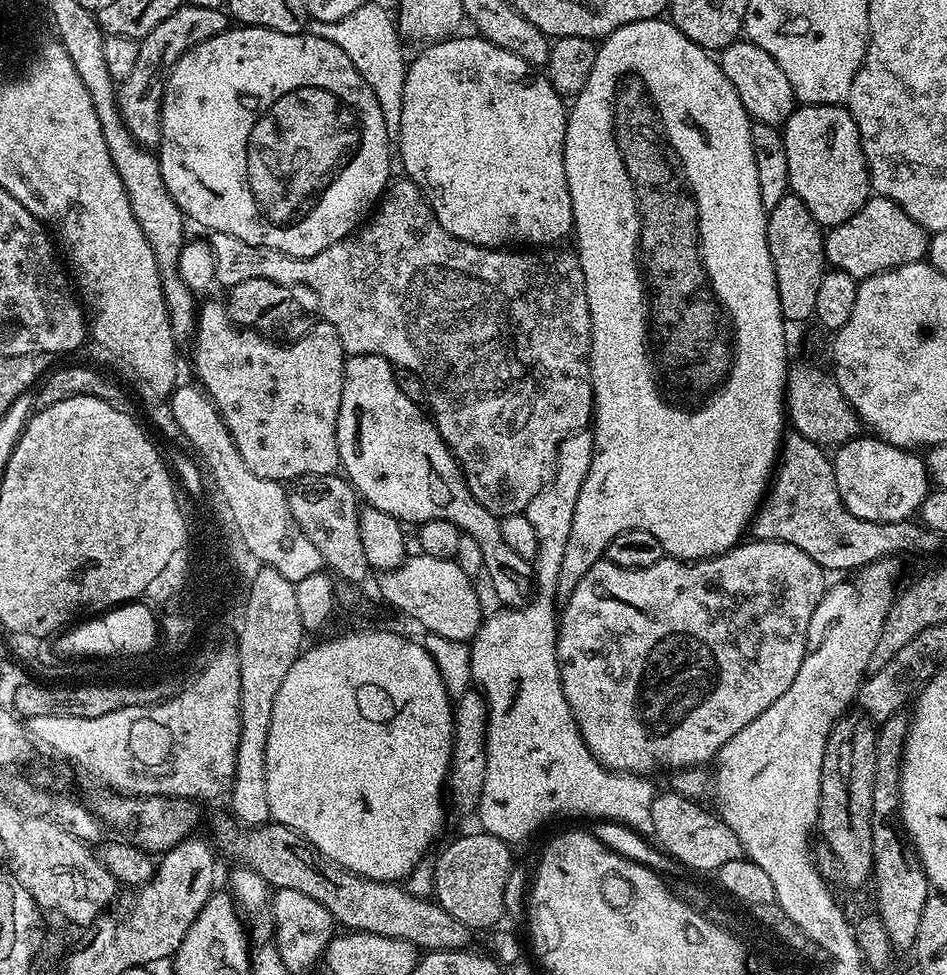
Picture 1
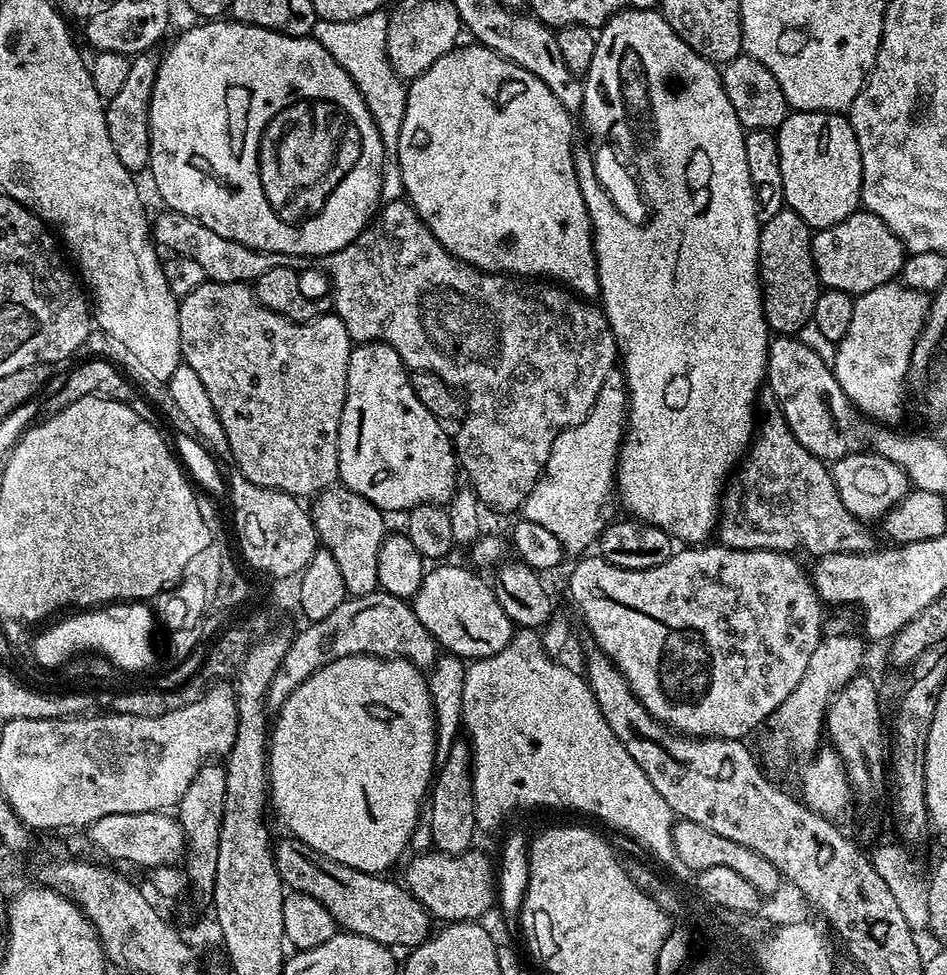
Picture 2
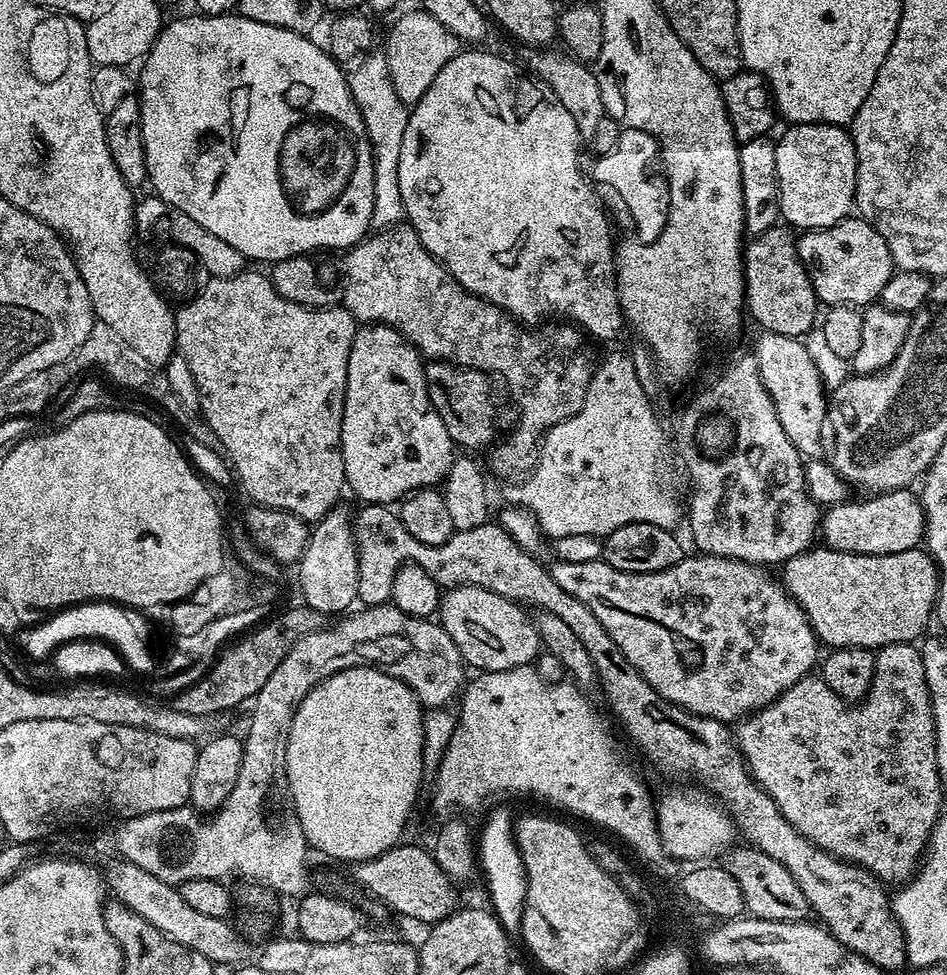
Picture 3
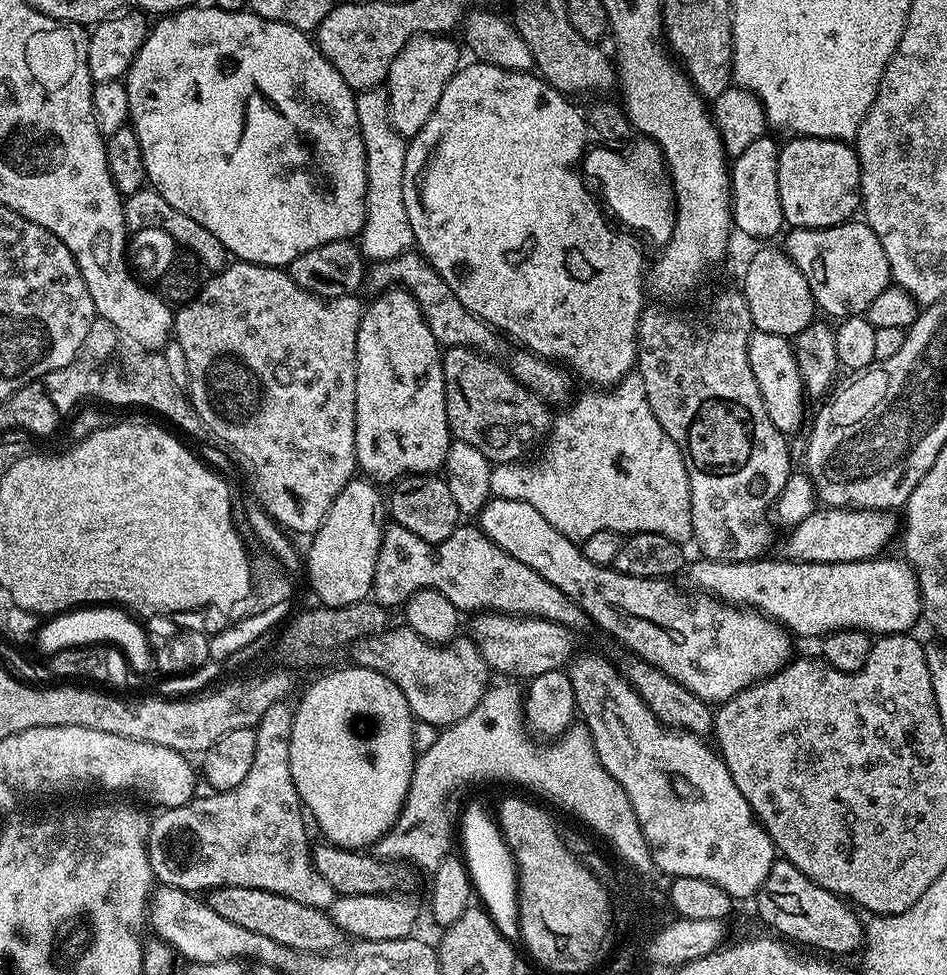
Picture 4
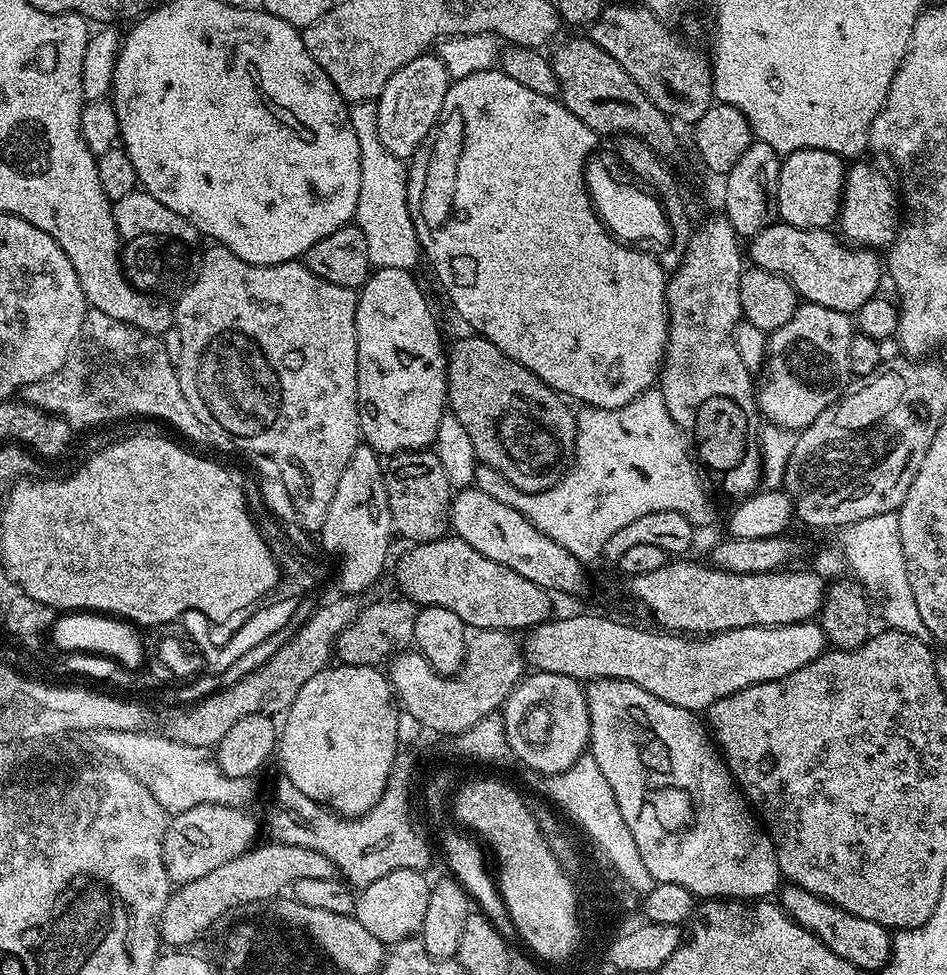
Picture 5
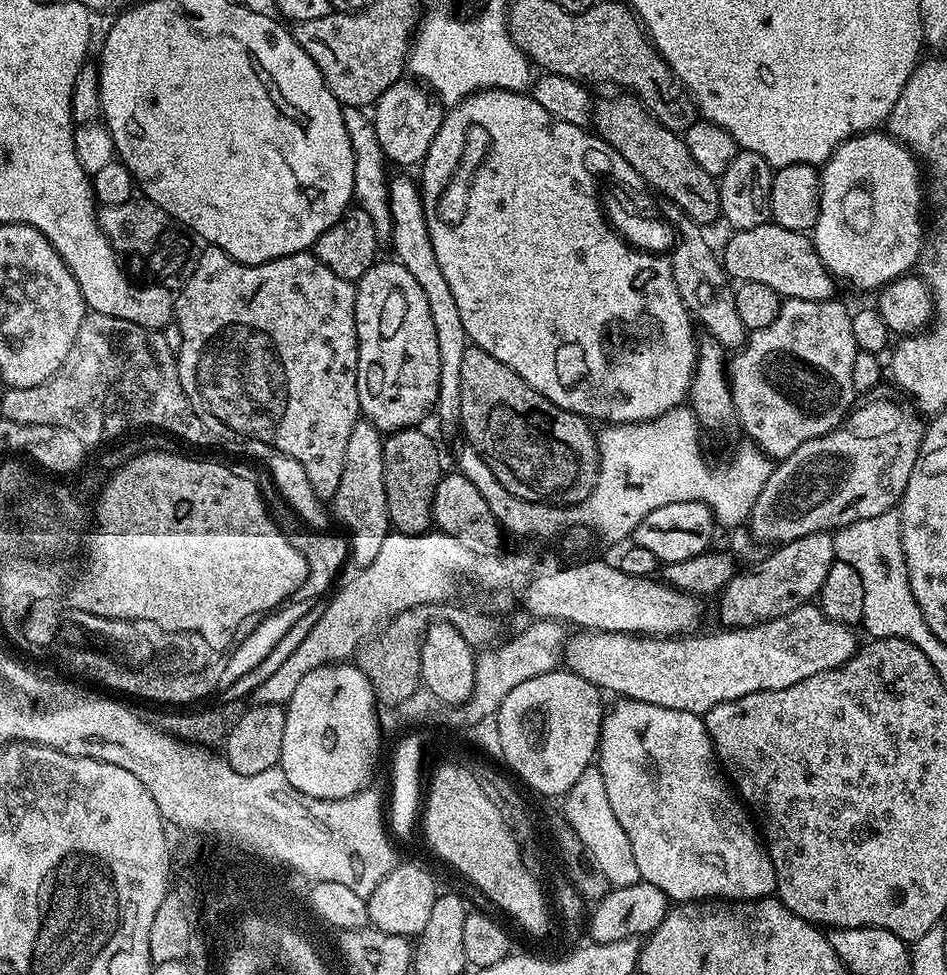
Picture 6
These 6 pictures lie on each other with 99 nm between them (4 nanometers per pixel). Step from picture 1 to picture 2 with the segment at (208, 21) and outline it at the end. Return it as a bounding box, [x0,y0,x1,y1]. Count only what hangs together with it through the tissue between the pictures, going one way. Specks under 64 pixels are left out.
[104,50,160,174]

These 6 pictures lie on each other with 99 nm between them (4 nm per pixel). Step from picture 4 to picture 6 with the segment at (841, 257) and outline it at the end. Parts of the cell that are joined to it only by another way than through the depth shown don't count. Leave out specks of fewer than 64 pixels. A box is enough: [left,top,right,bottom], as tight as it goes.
[722,222,837,300]

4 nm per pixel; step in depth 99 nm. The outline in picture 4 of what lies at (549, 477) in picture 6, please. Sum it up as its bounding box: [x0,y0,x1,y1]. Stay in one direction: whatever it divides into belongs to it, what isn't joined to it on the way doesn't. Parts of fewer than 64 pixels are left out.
[440,348,554,465]

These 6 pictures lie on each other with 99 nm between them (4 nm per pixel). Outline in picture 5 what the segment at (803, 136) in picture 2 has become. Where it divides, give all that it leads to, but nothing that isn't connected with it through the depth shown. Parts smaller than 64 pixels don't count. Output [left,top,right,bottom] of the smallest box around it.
[778,150,845,228]

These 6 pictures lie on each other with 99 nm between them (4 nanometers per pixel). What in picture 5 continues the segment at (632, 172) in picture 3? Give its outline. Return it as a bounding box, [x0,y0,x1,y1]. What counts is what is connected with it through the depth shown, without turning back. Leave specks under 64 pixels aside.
[584,159,672,246]

